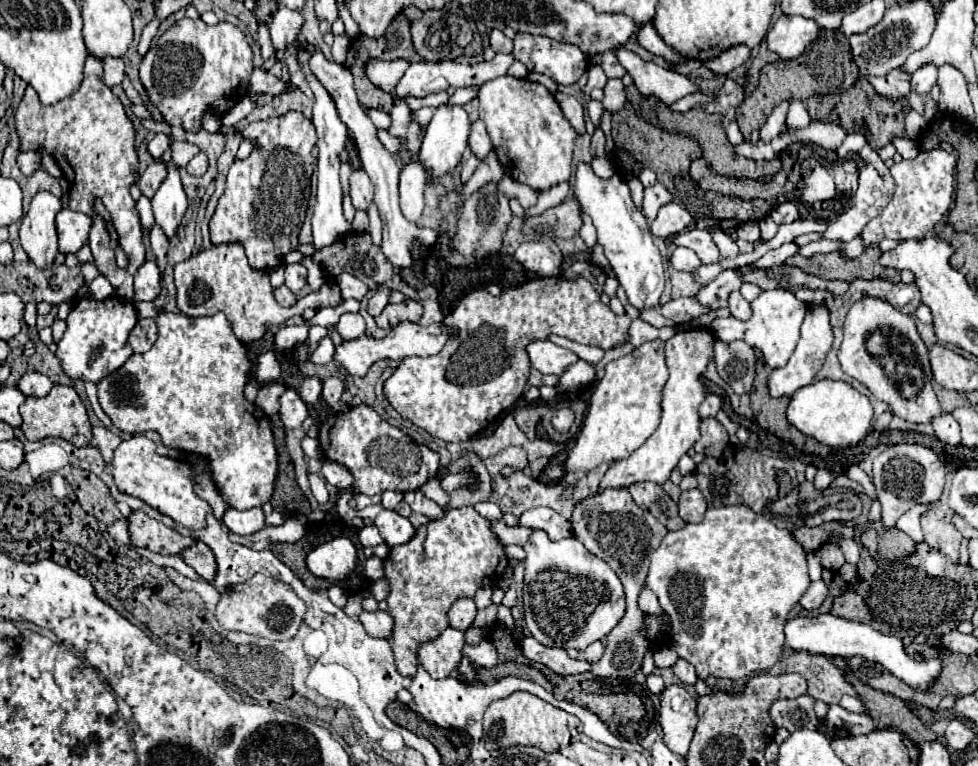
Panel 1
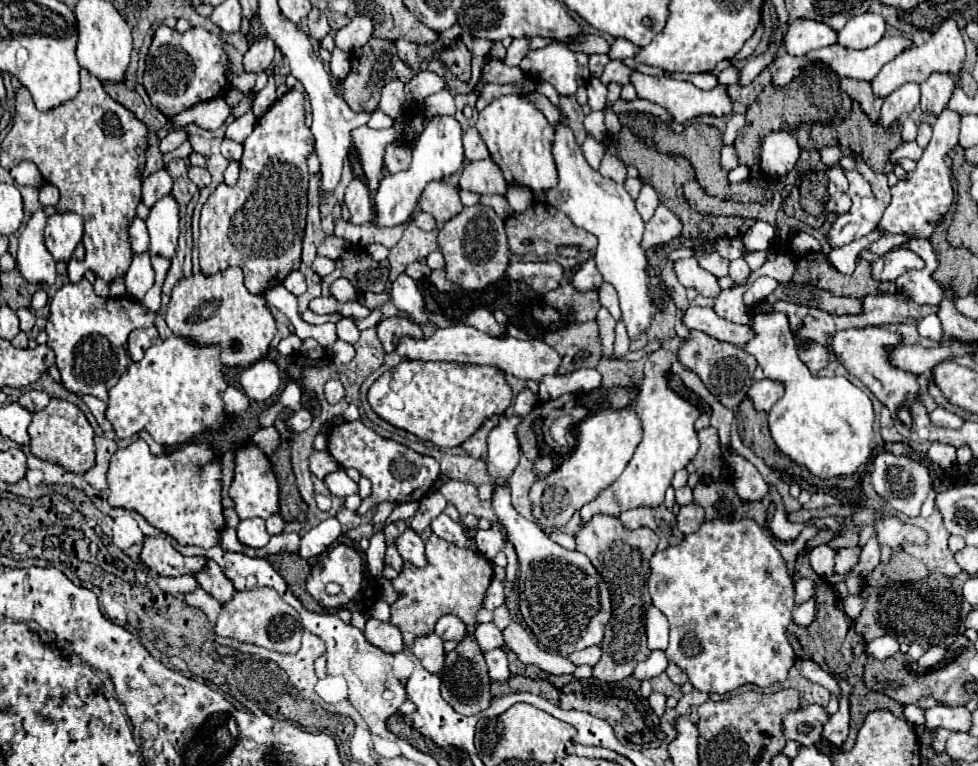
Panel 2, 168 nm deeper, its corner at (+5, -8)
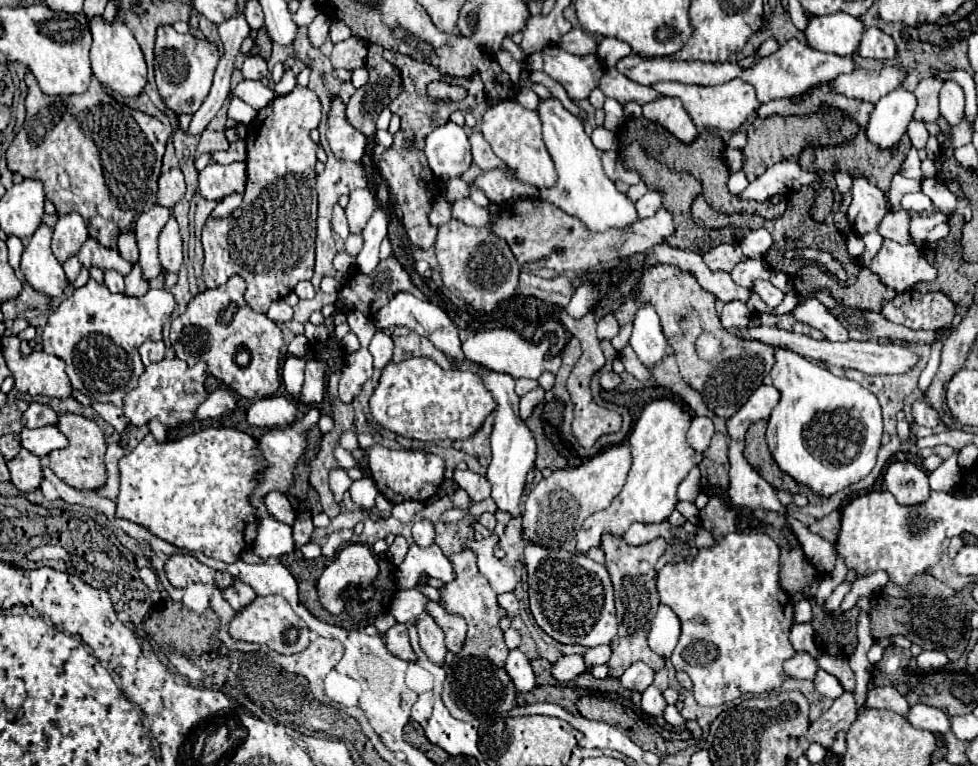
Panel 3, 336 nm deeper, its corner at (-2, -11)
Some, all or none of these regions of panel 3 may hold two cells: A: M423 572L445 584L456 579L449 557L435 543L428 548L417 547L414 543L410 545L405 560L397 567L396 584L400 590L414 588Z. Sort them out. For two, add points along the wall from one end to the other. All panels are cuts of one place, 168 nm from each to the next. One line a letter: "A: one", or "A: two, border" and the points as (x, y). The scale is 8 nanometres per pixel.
A: one

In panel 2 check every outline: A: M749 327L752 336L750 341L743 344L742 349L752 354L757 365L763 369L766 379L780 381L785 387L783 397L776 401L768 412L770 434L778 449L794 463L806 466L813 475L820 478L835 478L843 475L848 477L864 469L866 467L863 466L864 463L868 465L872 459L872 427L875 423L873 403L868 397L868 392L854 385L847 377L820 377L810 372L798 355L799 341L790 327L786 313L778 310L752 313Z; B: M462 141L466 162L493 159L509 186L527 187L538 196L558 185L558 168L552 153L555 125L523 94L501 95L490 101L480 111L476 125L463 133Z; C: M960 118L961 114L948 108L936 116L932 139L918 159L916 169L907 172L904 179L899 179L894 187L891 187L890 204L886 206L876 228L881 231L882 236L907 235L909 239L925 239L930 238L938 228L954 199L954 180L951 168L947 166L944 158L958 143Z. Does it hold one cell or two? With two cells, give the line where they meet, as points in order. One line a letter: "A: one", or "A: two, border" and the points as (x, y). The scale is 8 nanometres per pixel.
A: one
B: two, border (473, 127), (479, 134), (491, 157)
C: one

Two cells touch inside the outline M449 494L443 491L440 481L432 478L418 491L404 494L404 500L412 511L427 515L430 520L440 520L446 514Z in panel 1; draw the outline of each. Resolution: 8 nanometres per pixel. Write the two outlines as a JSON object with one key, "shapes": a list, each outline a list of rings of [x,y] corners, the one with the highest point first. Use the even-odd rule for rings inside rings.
{"shapes":[[[[432,478],[427,481],[426,485],[422,485],[422,487],[420,487],[420,491],[422,491],[423,495],[428,497],[428,499],[432,499],[437,502],[442,509],[447,510],[447,504],[450,499],[449,494],[443,491],[439,479]]],[[[420,490],[404,494],[404,500],[409,504],[412,511],[427,515],[430,520],[440,520],[446,514],[446,510],[442,509],[437,502],[425,497]]]]}

